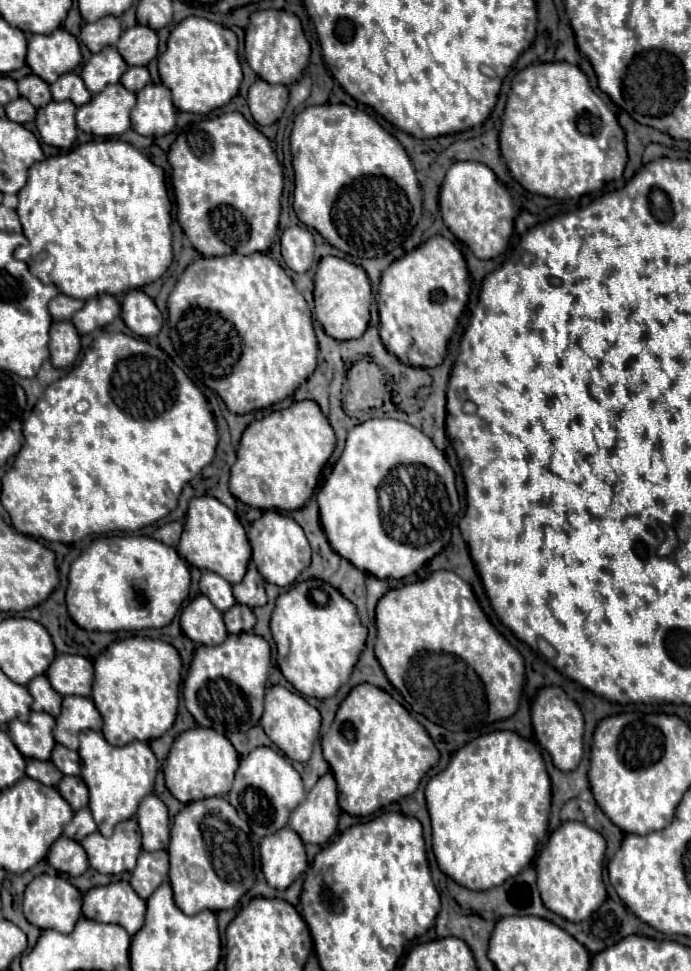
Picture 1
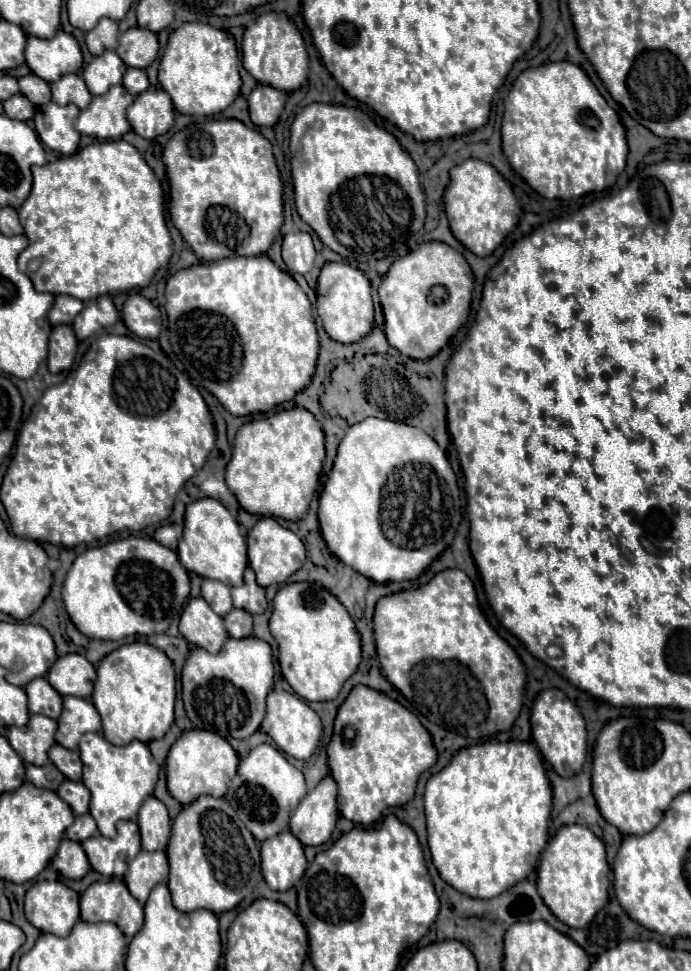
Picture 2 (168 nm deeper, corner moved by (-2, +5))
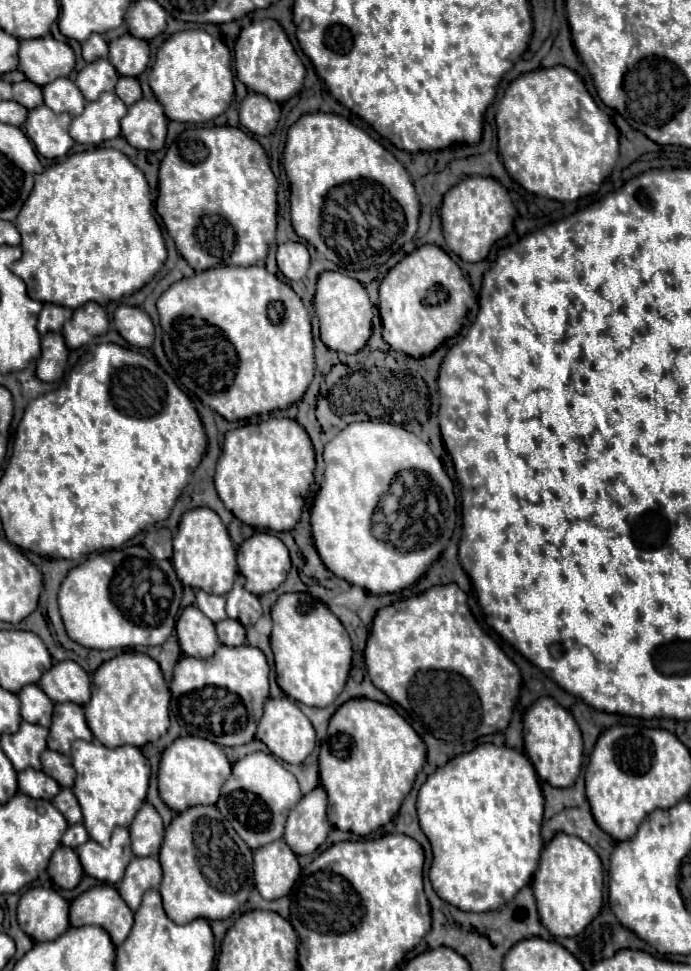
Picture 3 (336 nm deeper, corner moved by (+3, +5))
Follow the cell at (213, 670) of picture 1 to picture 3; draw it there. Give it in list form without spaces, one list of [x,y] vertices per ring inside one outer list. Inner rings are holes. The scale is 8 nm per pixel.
[[[221,644],[211,658],[191,658],[183,656],[173,672],[171,682],[171,712],[177,722],[191,734],[199,738],[213,740],[219,746],[241,746],[253,740],[255,726],[263,716],[263,702],[269,696],[269,664],[265,654],[249,644],[243,646],[225,646]]]

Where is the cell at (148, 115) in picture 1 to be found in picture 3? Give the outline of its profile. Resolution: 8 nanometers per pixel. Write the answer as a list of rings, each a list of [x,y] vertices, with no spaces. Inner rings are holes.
[[[137,100],[121,118],[121,132],[139,150],[161,150],[167,136],[167,116],[157,100]]]

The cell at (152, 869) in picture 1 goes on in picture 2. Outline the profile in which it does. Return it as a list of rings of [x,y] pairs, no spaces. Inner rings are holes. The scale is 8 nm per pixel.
[[[142,850],[134,860],[130,860],[128,872],[124,876],[130,894],[140,904],[146,904],[150,890],[166,880],[168,880],[166,852],[146,852],[146,850]]]

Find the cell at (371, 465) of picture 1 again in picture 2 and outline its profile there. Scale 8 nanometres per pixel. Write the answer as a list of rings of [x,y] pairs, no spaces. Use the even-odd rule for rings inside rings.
[[[366,418],[350,426],[338,444],[334,468],[320,494],[320,532],[342,564],[372,582],[416,580],[450,546],[462,520],[456,510],[458,492],[450,494],[450,488],[458,488],[456,474],[445,451],[424,430]]]

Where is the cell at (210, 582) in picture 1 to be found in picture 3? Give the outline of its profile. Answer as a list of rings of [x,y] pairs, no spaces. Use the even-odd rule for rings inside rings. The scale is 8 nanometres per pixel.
[[[197,590],[197,602],[195,606],[211,620],[211,622],[221,622],[227,618],[225,614],[225,596],[221,594],[209,594],[203,590]]]

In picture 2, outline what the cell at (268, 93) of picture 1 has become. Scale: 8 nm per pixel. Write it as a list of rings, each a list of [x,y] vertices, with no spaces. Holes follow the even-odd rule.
[[[258,84],[248,96],[248,114],[254,126],[274,126],[284,110],[288,94],[266,84]]]

